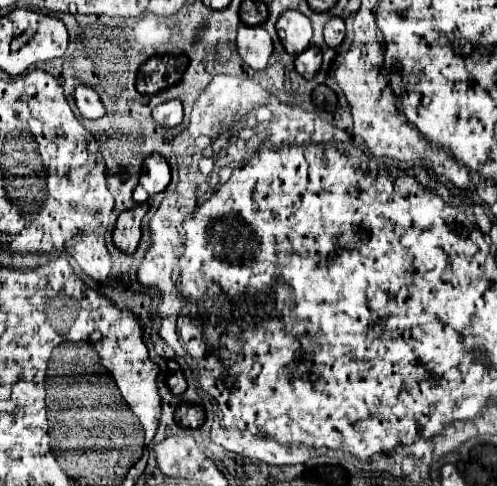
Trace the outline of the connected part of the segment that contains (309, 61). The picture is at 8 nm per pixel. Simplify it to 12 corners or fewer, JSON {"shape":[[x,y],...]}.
{"shape":[[314,44],[298,54],[296,72],[314,78],[322,64],[322,52]]}

